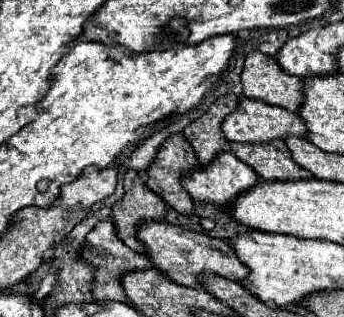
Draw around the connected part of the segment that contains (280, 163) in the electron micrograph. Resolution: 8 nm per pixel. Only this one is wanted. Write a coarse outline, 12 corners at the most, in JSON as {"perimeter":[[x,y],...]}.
{"perimeter":[[284,140],[230,142],[260,180],[308,180]]}

